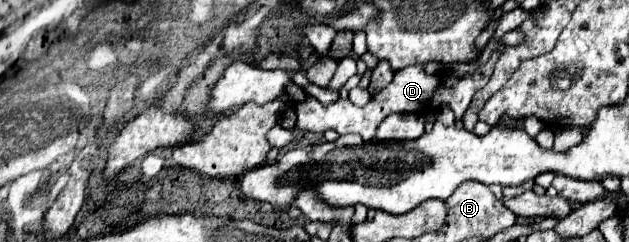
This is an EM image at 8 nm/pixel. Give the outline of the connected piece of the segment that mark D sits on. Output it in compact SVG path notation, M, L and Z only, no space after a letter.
M499 46L493 56L489 58L487 64L479 66L473 74L469 76L463 76L463 78L455 78L455 76L429 76L425 74L423 66L415 64L415 66L409 66L409 68L403 68L399 72L395 72L391 84L387 88L383 88L377 96L373 96L363 108L357 108L353 106L349 100L335 100L327 106L323 106L317 98L313 96L307 96L303 102L297 102L295 104L295 112L297 112L297 128L301 130L309 130L309 132L327 132L327 130L335 130L337 134L359 134L363 140L373 140L375 138L375 130L377 126L389 116L389 114L395 114L395 112L419 112L419 114L425 114L429 110L435 110L439 108L441 104L449 104L451 110L455 112L455 118L461 120L463 112L467 110L473 94L485 86L485 82L489 80L491 72L493 72L493 66L499 58L499 50L503 46Z

